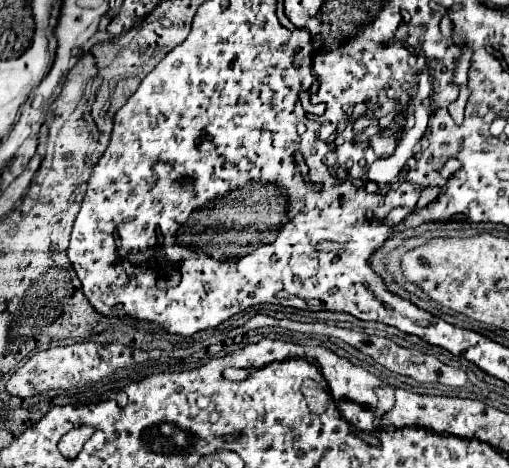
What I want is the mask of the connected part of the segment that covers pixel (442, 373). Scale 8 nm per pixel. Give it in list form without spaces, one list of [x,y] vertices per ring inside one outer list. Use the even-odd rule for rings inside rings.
[[[319,322],[319,334],[341,338],[343,342],[347,342],[347,344],[351,344],[353,348],[361,350],[363,354],[371,356],[375,362],[379,362],[379,364],[385,366],[387,370],[391,370],[391,372],[395,372],[395,374],[411,376],[413,380],[417,380],[417,382],[421,382],[421,384],[427,384],[427,382],[439,382],[439,384],[445,384],[447,386],[465,386],[465,382],[467,382],[467,374],[465,374],[463,370],[453,368],[453,366],[447,366],[447,364],[441,364],[437,358],[427,356],[427,354],[423,354],[423,352],[409,350],[409,348],[401,348],[401,346],[397,346],[395,342],[391,342],[389,338],[367,336],[367,334],[359,334],[359,332],[355,330],[347,330],[347,328],[331,326],[331,324],[325,324],[325,322]]]

